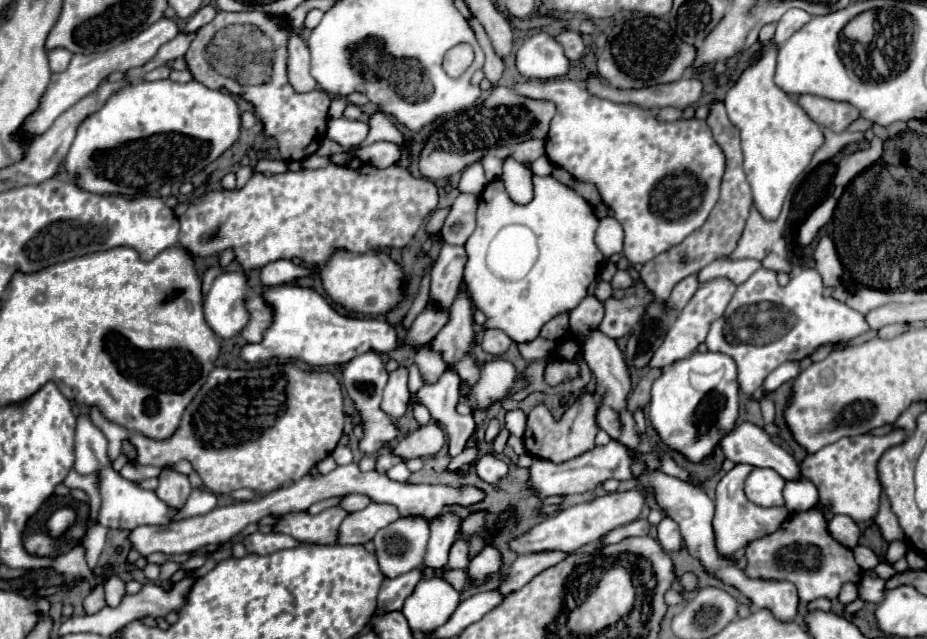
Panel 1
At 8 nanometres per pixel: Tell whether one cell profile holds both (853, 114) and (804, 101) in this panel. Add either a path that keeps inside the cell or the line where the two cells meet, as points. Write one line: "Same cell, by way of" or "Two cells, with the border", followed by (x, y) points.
Same cell, by way of (850, 111)

